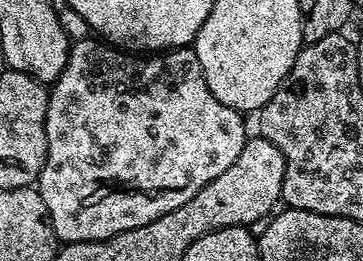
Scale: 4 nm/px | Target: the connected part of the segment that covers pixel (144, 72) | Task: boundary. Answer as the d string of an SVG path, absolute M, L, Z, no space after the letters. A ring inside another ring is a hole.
M99 39L74 42L65 71L49 89L45 119L47 154L37 182L56 238L63 243L109 239L133 231L133 227L145 227L145 223L177 211L177 207L185 207L201 187L233 167L249 136L243 121L244 114L221 103L209 91L194 48L136 55Z

